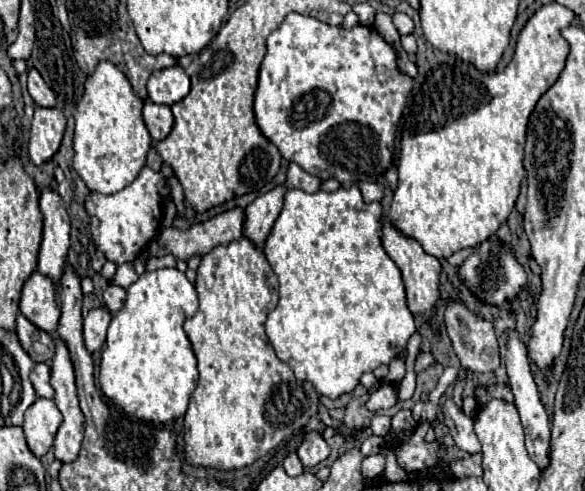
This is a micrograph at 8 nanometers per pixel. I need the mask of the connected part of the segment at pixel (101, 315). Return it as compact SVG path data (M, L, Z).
M107 308L91 310L83 320L83 338L89 352L101 350L107 338L107 326L111 322L111 312Z

